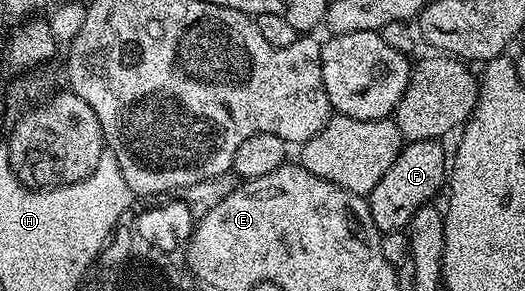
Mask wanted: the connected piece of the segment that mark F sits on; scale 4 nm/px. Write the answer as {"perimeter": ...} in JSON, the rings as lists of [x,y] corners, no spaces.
{"perimeter":[[[441,140],[412,141],[403,144],[396,155],[392,167],[384,171],[384,179],[372,187],[368,194],[372,223],[376,223],[379,233],[401,233],[409,226],[412,215],[435,200],[438,192],[443,192],[448,181],[448,149]]]}

